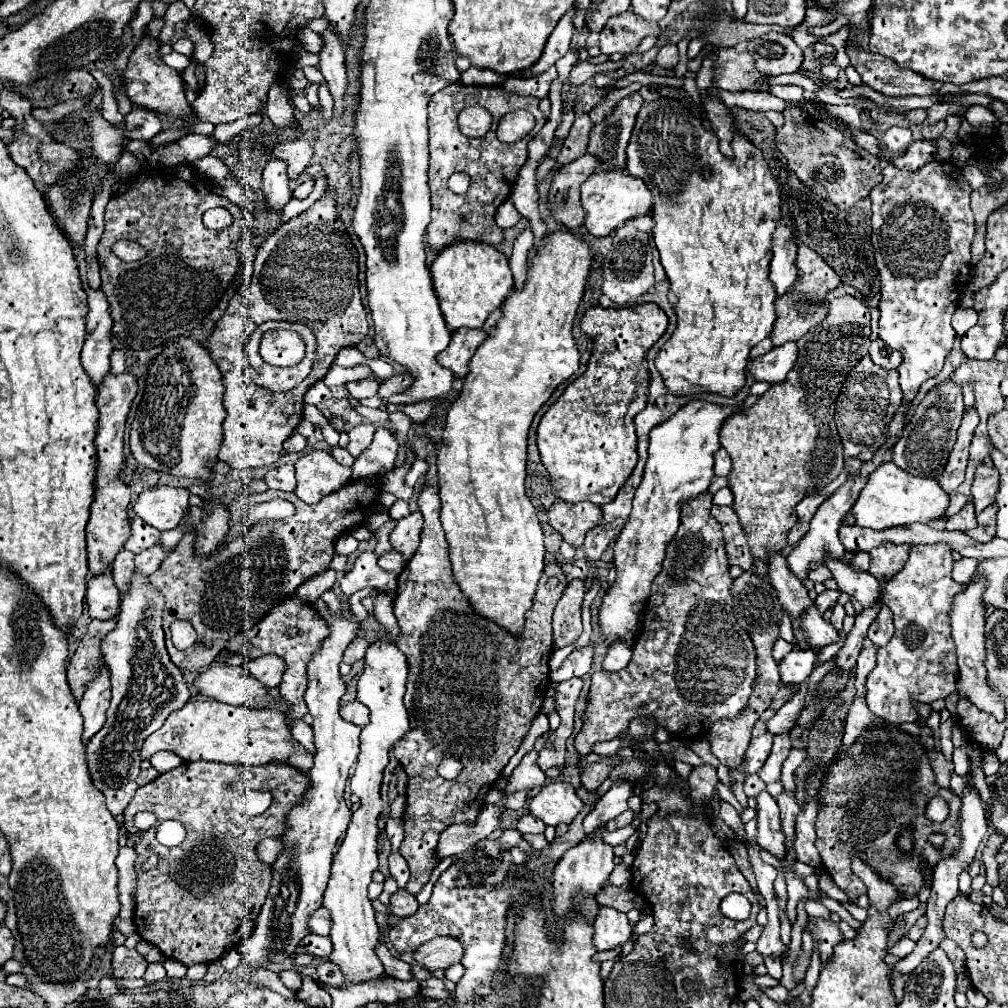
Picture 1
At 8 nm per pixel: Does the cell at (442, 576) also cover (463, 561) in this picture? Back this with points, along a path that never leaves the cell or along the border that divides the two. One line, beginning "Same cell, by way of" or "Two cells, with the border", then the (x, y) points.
Two cells, with the border (441, 512), (440, 521), (449, 543), (449, 556), (453, 576), (459, 583), (459, 588), (467, 596), (471, 606), (480, 615), (483, 615)

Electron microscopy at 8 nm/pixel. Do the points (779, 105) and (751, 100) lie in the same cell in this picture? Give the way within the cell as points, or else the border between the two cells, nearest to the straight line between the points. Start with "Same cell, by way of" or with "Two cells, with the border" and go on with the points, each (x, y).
Same cell, by way of (765, 103)

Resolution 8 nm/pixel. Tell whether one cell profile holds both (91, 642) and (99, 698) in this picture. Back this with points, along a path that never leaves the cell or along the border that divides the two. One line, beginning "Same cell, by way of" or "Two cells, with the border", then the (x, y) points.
Two cells, with the border (78, 701), (83, 699), (87, 686), (91, 683), (92, 679), (95, 679), (100, 667), (106, 665)

